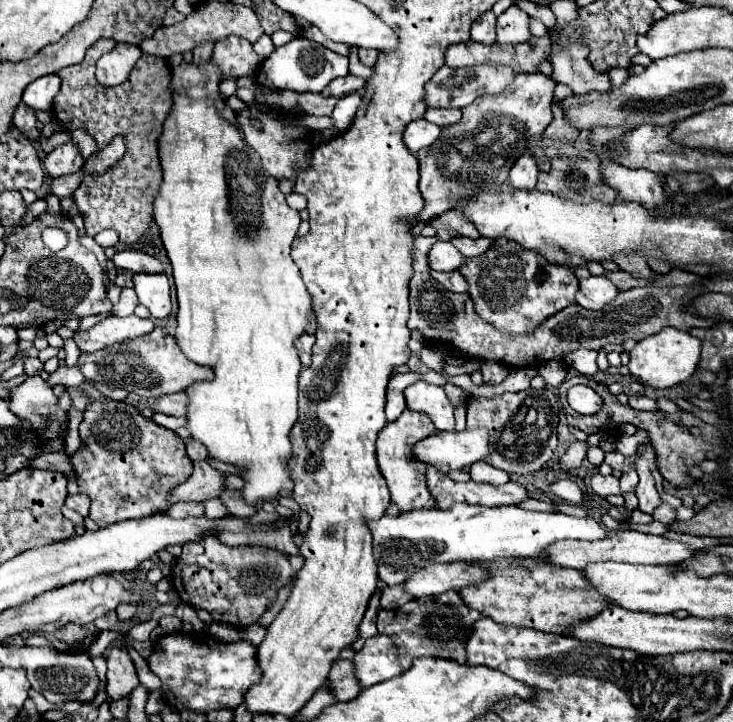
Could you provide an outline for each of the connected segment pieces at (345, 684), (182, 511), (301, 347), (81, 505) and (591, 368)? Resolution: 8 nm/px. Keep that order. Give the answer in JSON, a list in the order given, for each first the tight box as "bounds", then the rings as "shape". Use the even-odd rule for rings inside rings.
[{"bounds":[327,658,359,702],"shape":[[[337,658],[329,672],[327,686],[331,688],[331,692],[339,702],[353,700],[359,694],[359,684],[355,682],[355,676],[353,676],[353,664],[345,658]]]},{"bounds":[167,502,205,518],"shape":[[[177,502],[173,504],[167,514],[173,518],[187,518],[187,516],[203,516],[205,508],[201,502]]]},{"bounds":[295,334,315,368],"shape":[[[301,334],[297,340],[295,340],[295,348],[299,352],[299,360],[301,364],[307,368],[311,364],[311,348],[315,344],[315,336],[311,334]]]},{"bounds":[65,494,89,516],"shape":[[[85,494],[69,496],[69,498],[65,500],[65,504],[67,504],[71,510],[79,512],[81,516],[87,516],[87,514],[89,514],[89,496],[85,496]]]},{"bounds":[563,350,597,376],"shape":[[[577,350],[563,354],[563,362],[571,368],[577,370],[577,374],[583,376],[593,376],[597,372],[597,352],[595,350]]]}]

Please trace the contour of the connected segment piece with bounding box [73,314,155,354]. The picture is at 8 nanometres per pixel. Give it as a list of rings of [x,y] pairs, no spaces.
[[[135,314],[121,318],[121,316],[109,316],[95,324],[93,328],[81,332],[77,330],[73,340],[77,342],[81,352],[97,352],[101,348],[107,348],[115,342],[123,342],[129,338],[143,336],[155,328],[155,322],[151,318],[137,318]]]

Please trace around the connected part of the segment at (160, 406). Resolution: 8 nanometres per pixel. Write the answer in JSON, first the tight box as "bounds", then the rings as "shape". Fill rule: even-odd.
{"bounds":[153,392,189,416],"shape":[[[179,392],[175,396],[163,396],[161,400],[157,400],[153,404],[153,410],[169,414],[169,416],[185,416],[187,414],[187,404],[189,404],[187,394]]]}

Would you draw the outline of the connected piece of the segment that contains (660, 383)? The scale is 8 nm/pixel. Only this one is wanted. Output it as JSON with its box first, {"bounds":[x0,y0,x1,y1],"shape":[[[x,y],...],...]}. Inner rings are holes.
{"bounds":[629,328,701,388],"shape":[[[663,328],[661,332],[647,336],[637,342],[637,346],[629,352],[629,372],[637,380],[653,388],[671,388],[683,384],[693,376],[699,364],[701,344],[691,334],[681,332],[677,328]]]}

